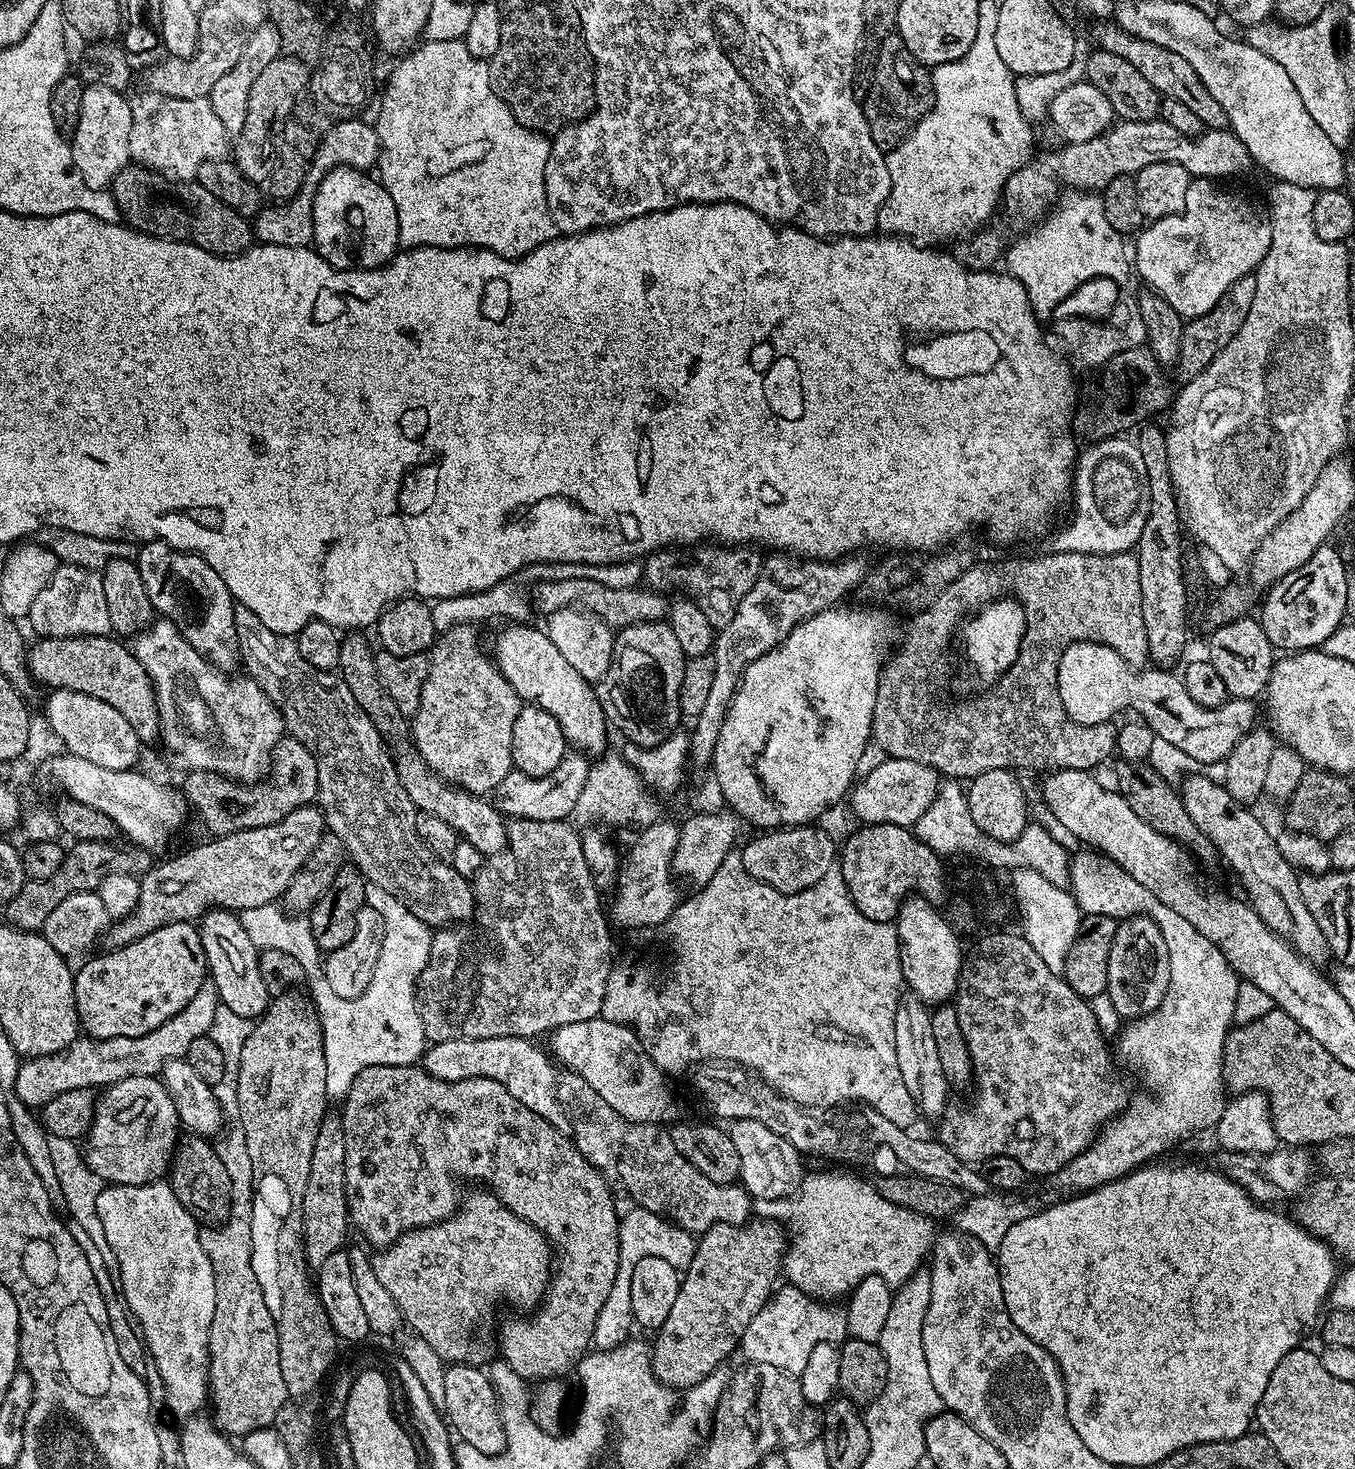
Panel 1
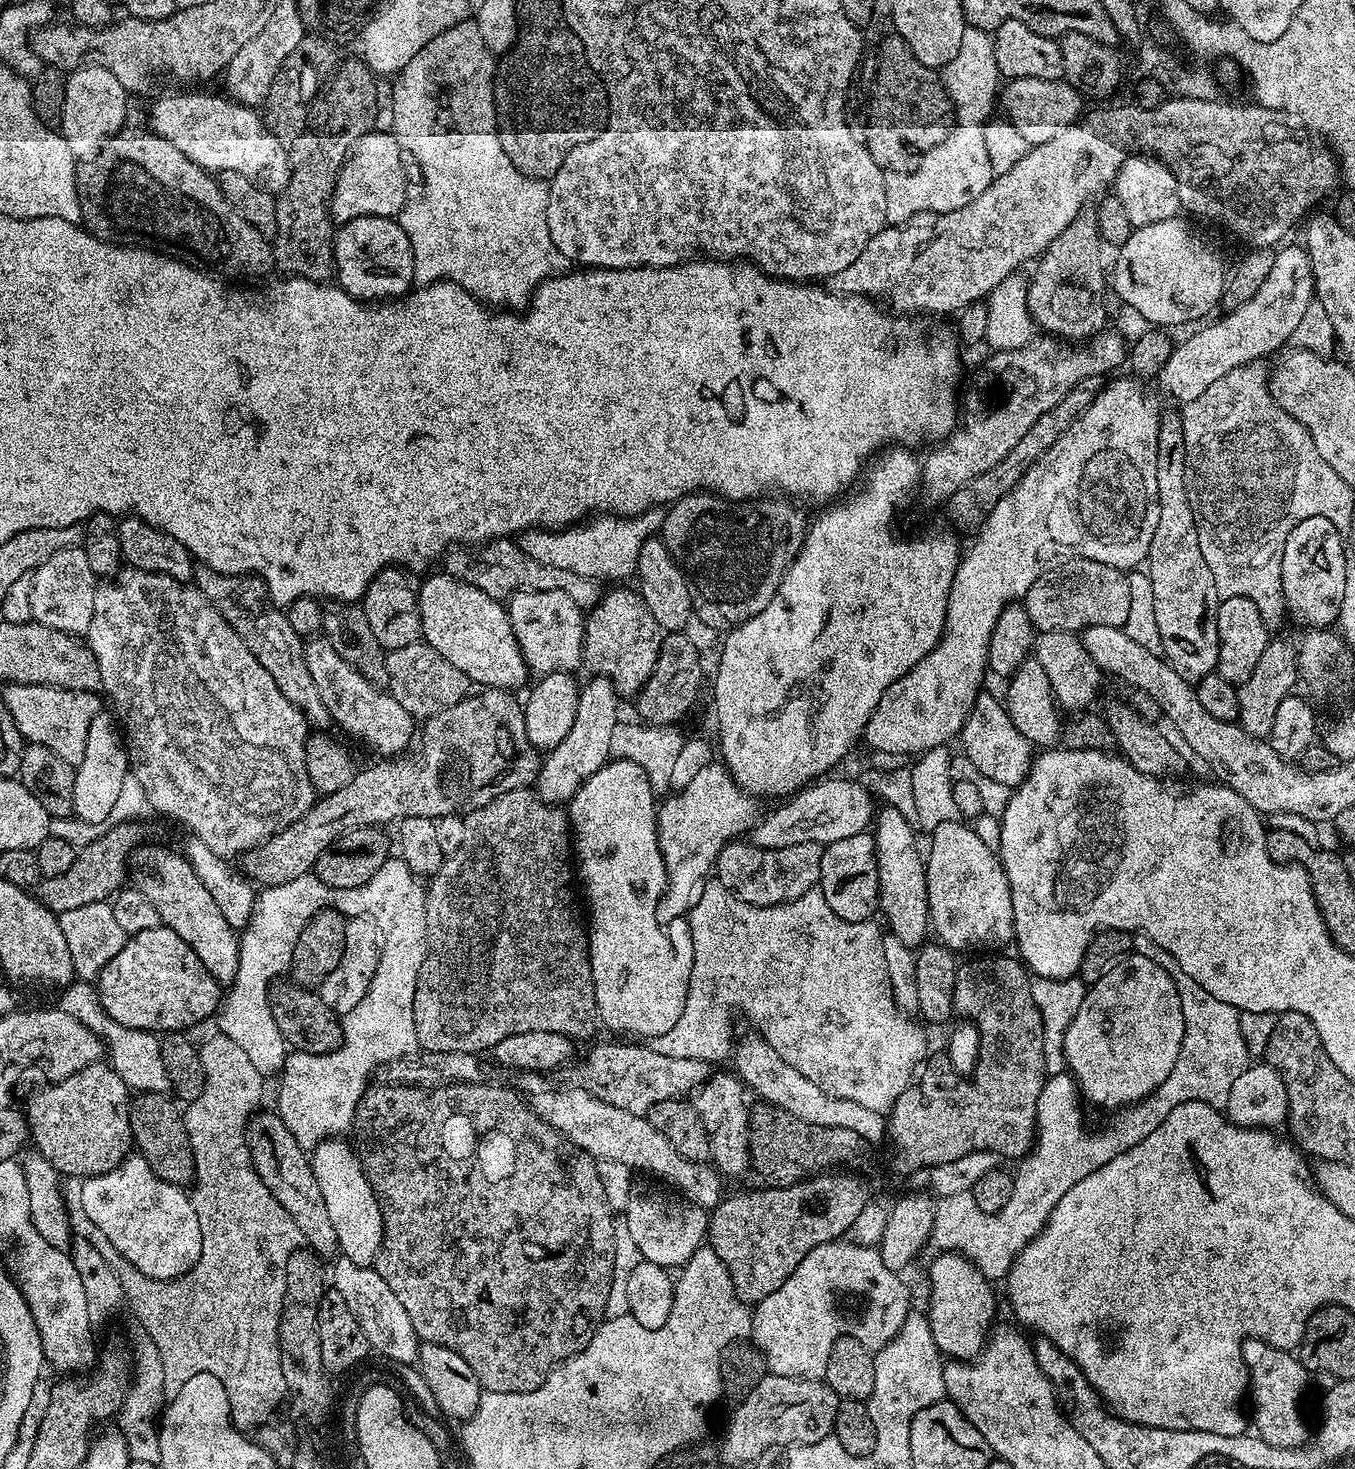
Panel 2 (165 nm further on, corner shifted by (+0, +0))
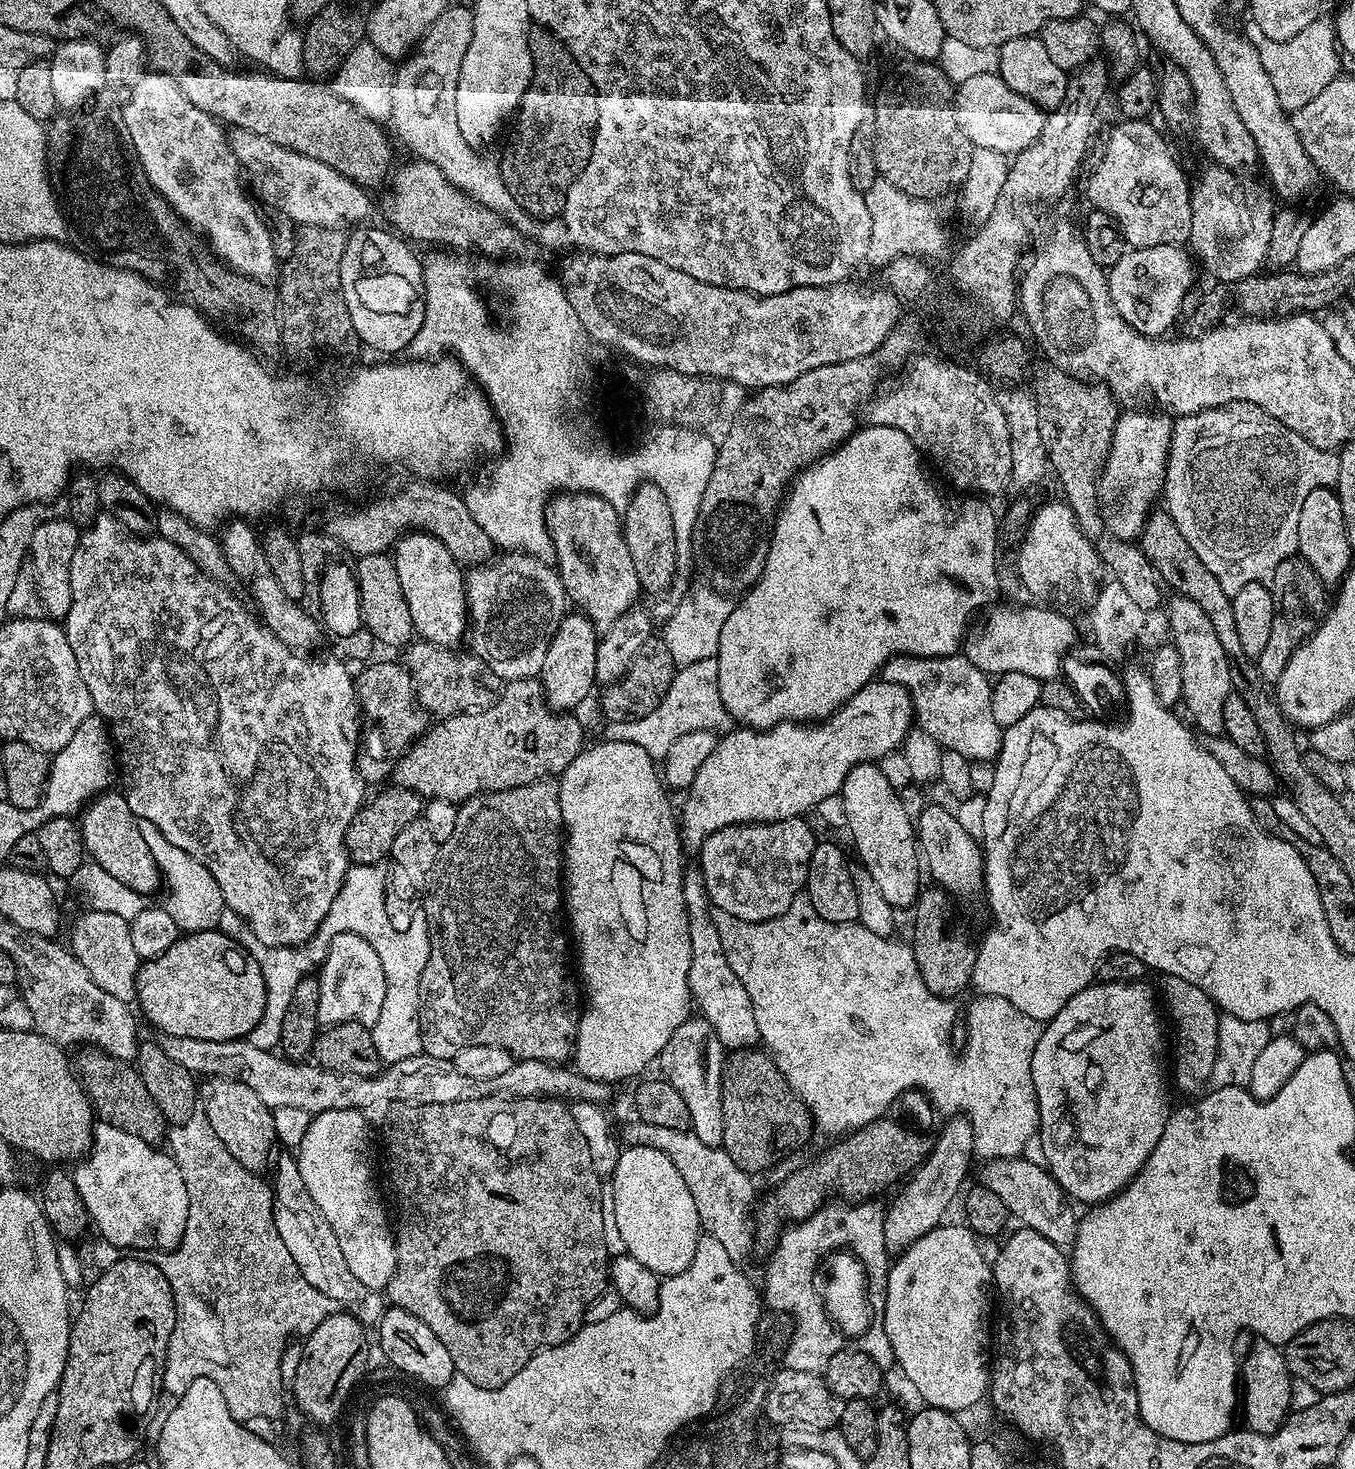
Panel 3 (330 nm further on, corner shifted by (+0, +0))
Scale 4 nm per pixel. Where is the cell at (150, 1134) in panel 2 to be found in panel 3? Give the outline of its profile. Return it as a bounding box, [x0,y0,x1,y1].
[74,1046,166,1145]

